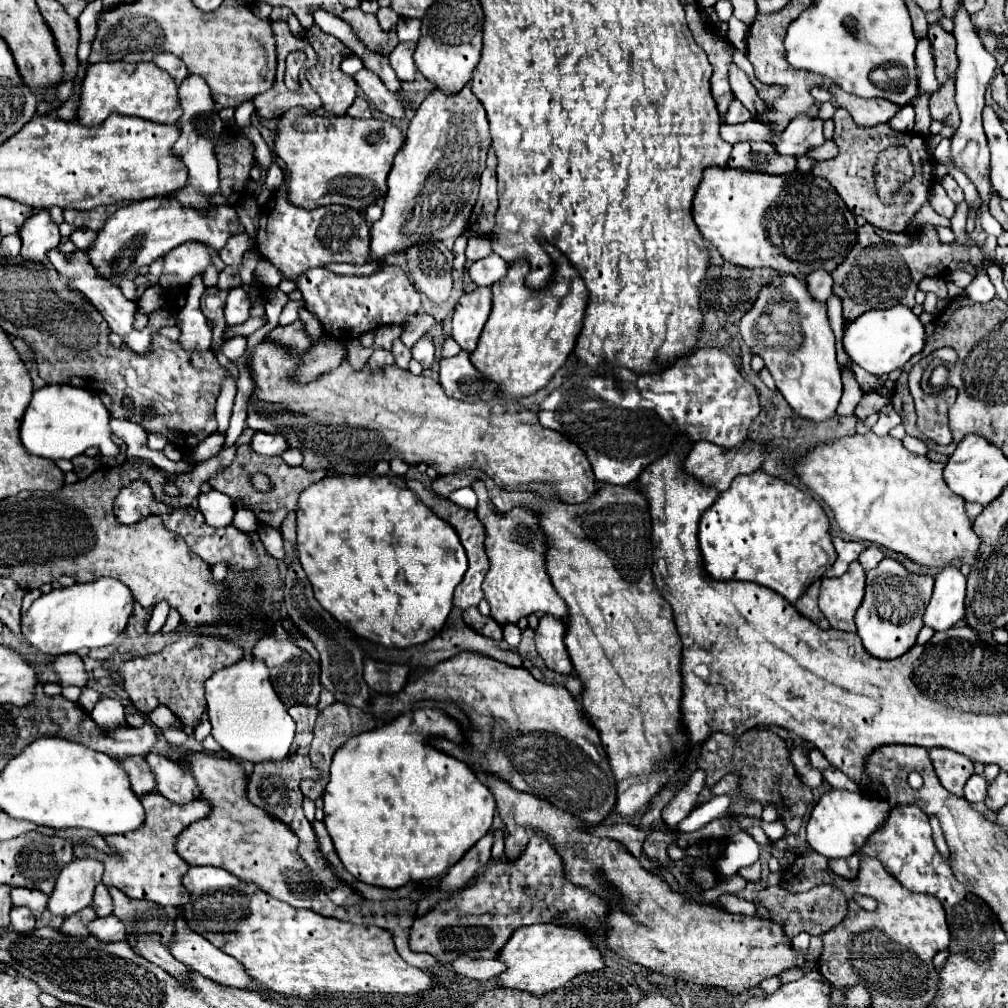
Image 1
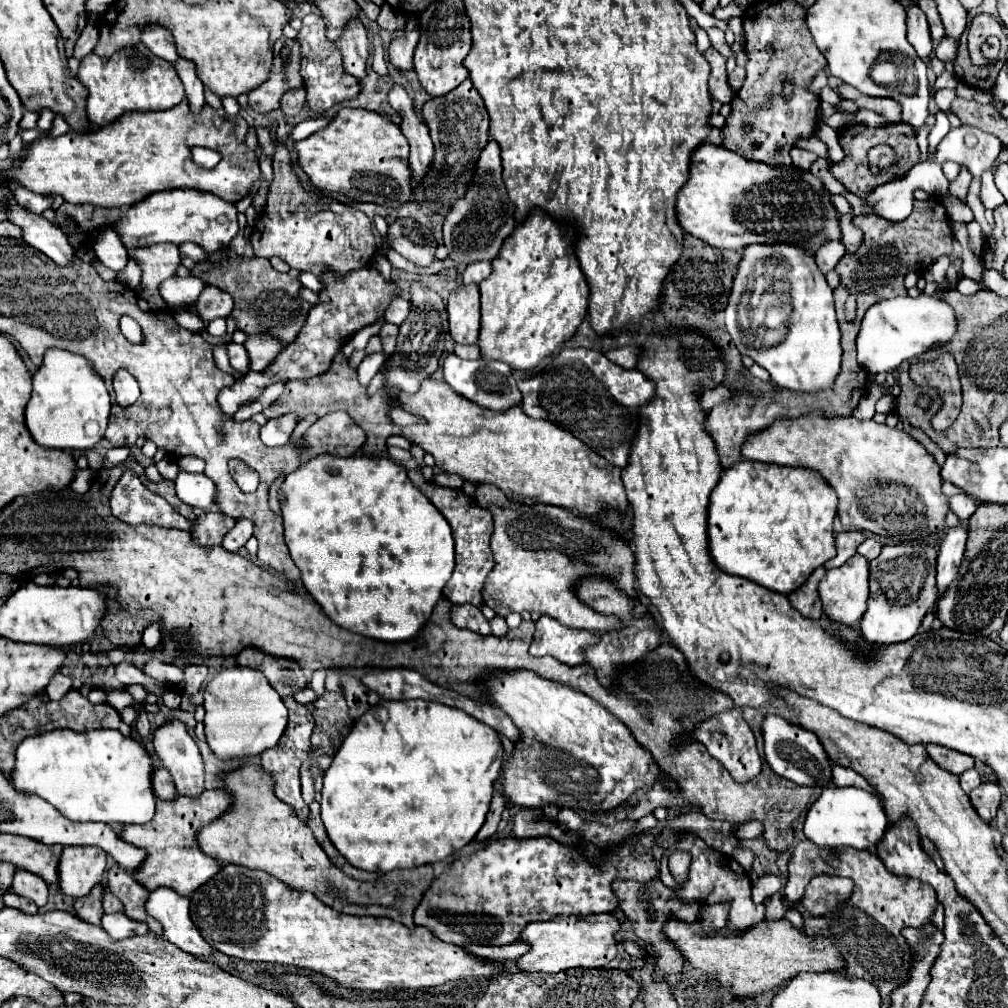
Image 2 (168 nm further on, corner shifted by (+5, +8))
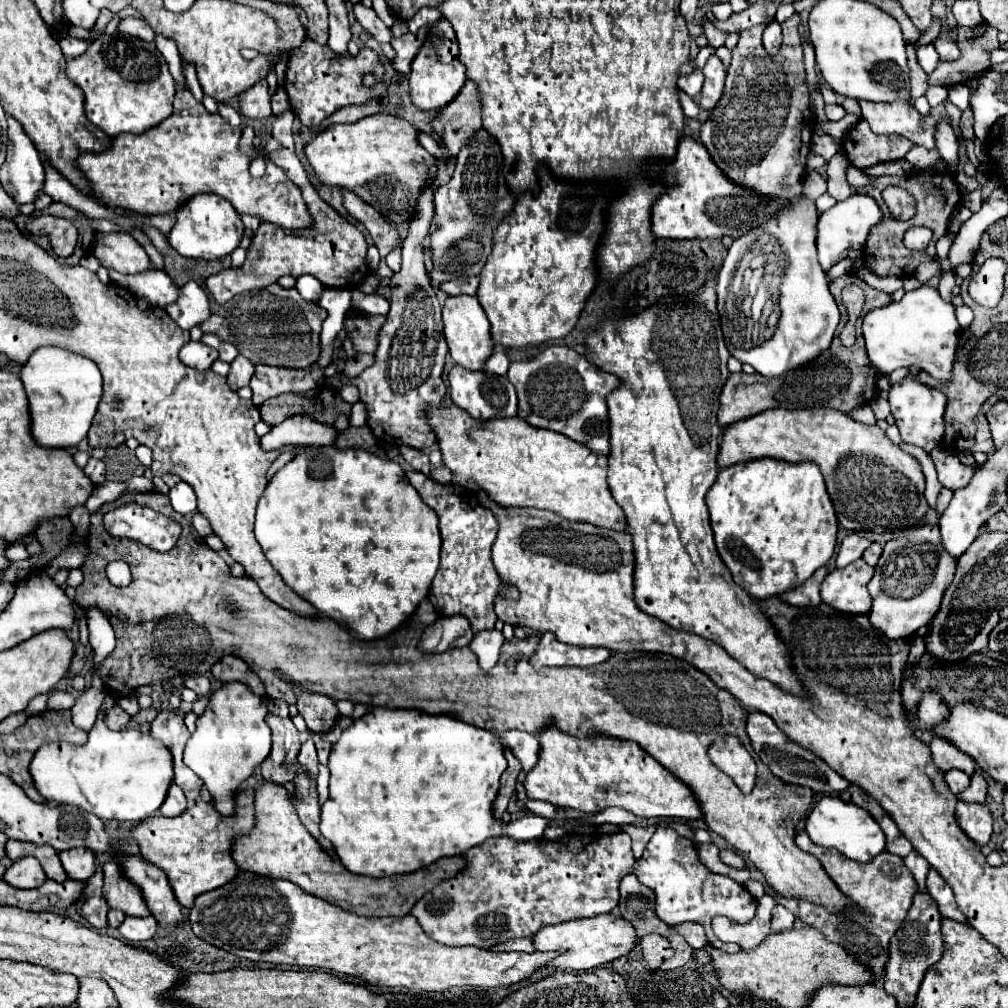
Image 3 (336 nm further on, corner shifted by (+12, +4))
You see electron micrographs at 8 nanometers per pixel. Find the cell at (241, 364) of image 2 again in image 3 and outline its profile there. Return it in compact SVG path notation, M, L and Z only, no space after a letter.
M222 342L220 348L218 348L218 352L220 352L220 360L222 360L222 362L228 362L228 364L238 356L236 346L232 346L230 342Z

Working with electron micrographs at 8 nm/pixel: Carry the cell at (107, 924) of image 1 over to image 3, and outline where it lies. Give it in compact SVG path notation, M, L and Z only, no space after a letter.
M150 914L146 918L134 918L134 916L128 916L126 922L118 928L122 938L126 940L134 940L134 942L144 942L144 940L150 940L154 934L156 934L156 928L158 928L158 922L156 918Z

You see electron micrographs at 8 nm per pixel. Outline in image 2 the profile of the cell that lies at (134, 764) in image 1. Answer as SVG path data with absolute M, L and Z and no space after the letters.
M155 764L153 768L153 792L163 800L173 800L177 796L175 786L171 782L171 774L159 764Z

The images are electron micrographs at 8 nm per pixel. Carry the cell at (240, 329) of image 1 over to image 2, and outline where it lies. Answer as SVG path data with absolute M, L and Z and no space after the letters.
M217 318L209 322L207 332L218 338L223 338L226 335L227 323L225 318Z

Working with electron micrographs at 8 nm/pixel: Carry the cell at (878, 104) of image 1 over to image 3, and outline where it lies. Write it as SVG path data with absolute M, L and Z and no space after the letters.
M860 102L862 118L876 134L902 134L918 146L934 148L934 124L928 114L922 116L910 102Z

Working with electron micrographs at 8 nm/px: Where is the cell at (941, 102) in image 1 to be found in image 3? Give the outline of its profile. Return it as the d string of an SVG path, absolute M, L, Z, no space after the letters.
M966 108L966 110L962 112L960 130L962 130L962 136L964 136L964 138L974 138L974 134L972 134L972 110L970 110L970 108Z

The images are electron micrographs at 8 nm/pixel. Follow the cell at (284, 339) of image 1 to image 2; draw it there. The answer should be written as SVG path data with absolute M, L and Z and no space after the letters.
M257 334L257 336L249 336L245 340L249 358L251 358L251 370L265 370L269 362L273 362L281 352L283 352L283 344L279 344L275 340L275 336L271 334Z

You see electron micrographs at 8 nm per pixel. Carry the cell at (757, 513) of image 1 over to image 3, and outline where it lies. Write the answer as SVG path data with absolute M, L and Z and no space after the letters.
M756 458L734 464L720 470L706 494L706 504L718 552L734 580L752 598L770 598L772 594L784 594L784 590L804 584L834 554L838 520L816 462L792 464L774 458Z

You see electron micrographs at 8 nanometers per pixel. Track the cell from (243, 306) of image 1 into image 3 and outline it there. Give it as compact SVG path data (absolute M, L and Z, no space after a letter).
M192 280L180 288L176 302L164 306L164 312L184 330L198 326L210 316L210 302L206 292Z

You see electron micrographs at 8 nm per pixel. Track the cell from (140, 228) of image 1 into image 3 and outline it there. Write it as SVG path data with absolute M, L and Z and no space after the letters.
M198 194L196 198L188 200L184 208L176 210L176 224L170 232L170 244L178 254L186 258L220 260L224 256L230 256L240 246L242 236L244 224L228 200L216 194Z

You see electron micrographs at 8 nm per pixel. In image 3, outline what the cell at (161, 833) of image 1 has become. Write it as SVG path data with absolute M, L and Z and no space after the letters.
M246 788L236 794L236 814L232 816L218 814L210 802L196 802L176 818L158 814L146 818L132 830L132 836L142 856L168 876L178 902L184 908L192 908L196 896L216 890L236 878L238 864L232 858L232 844L238 836L252 832L254 824L254 788Z

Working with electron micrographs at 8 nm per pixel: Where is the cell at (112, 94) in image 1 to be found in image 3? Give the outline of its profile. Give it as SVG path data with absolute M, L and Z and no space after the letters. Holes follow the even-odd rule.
M122 32L102 34L82 56L68 62L66 76L84 92L86 118L110 138L122 132L144 134L172 114L176 82L168 72L168 62L152 42ZM104 38L110 38L110 46Z

